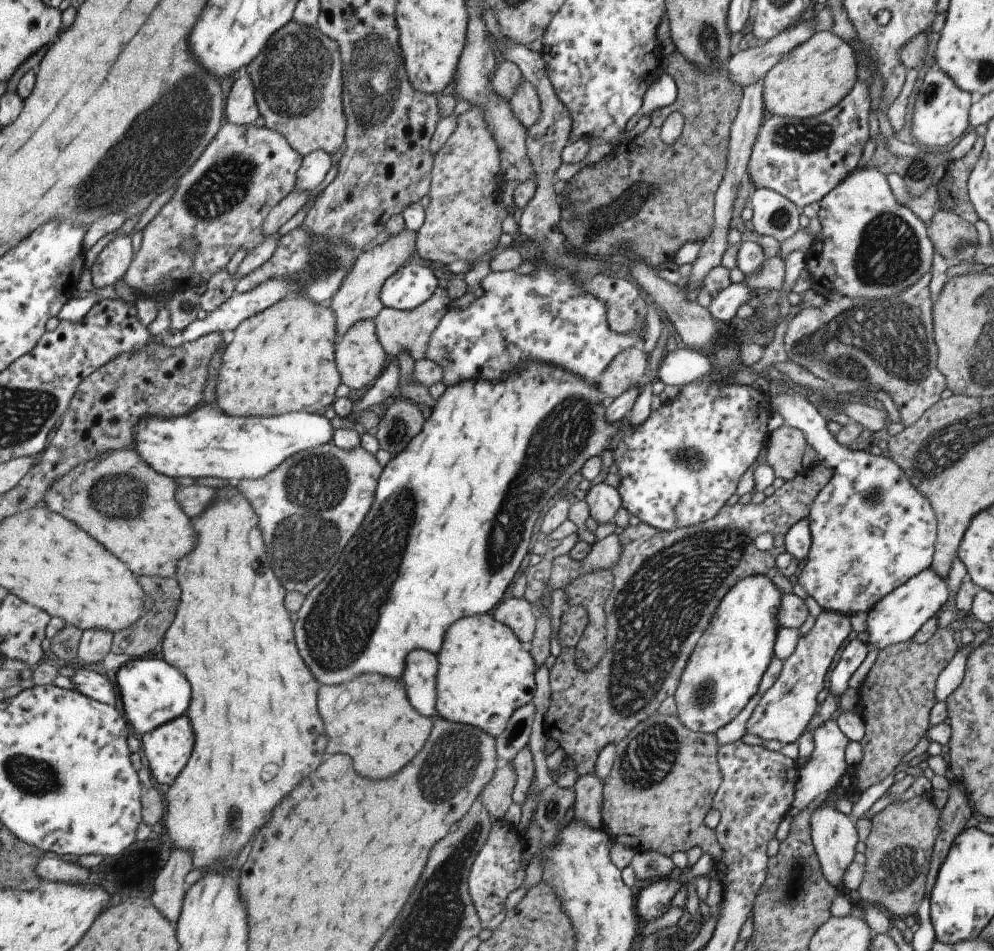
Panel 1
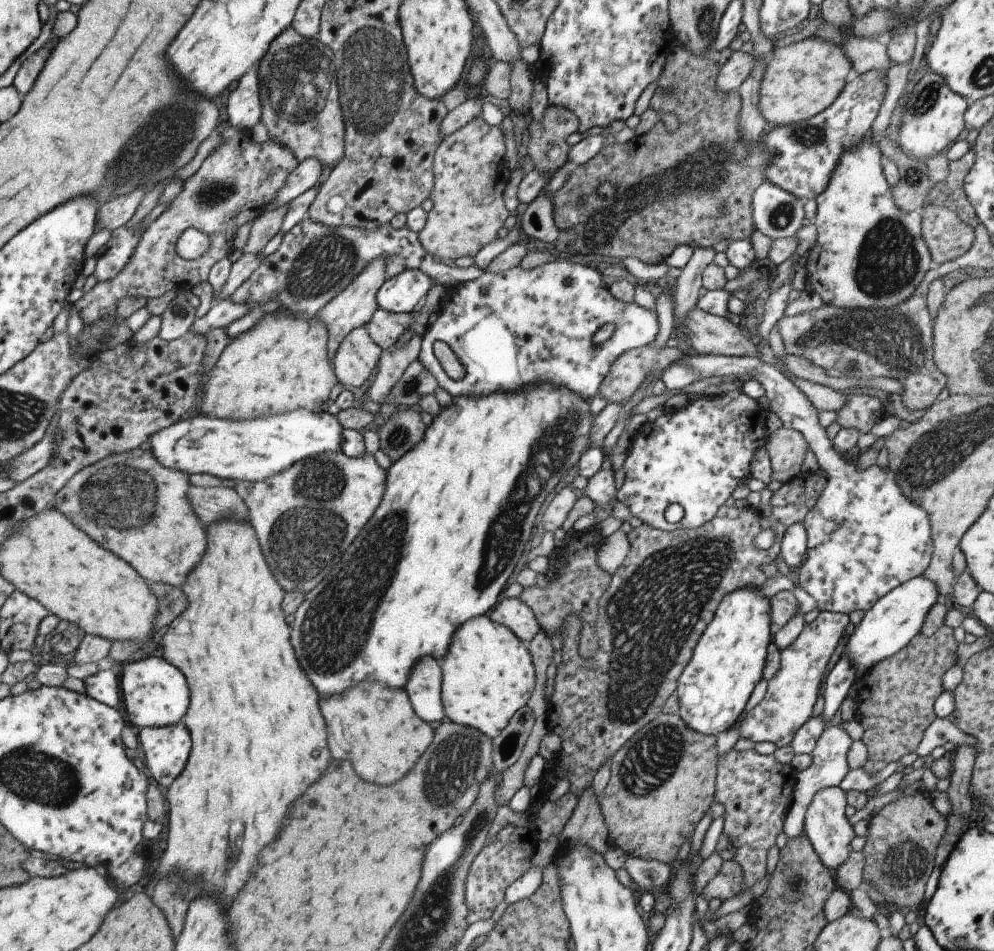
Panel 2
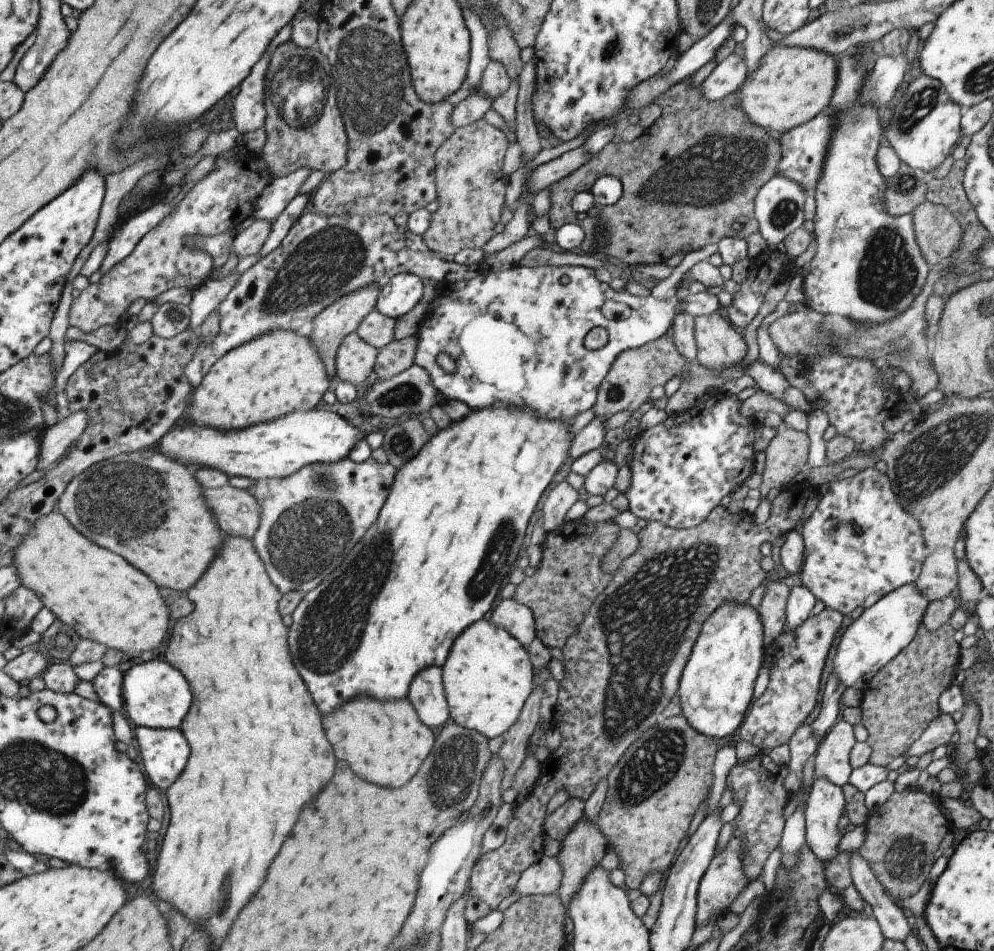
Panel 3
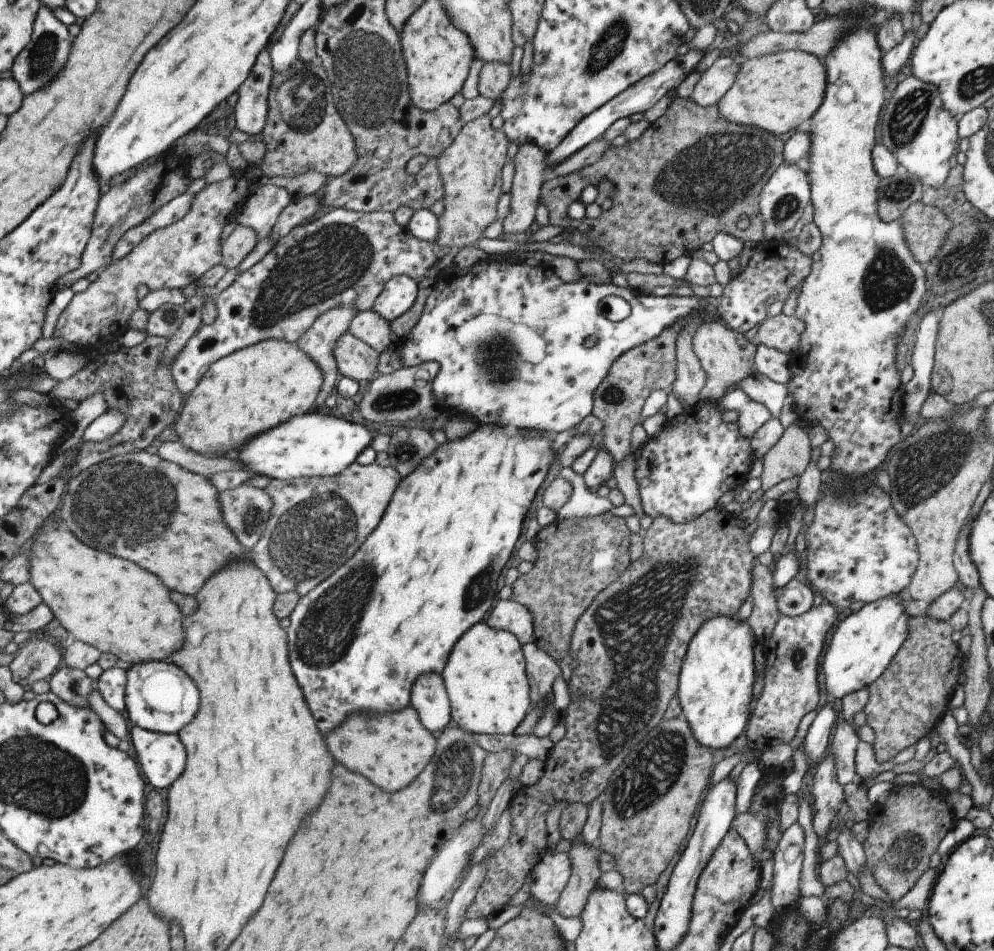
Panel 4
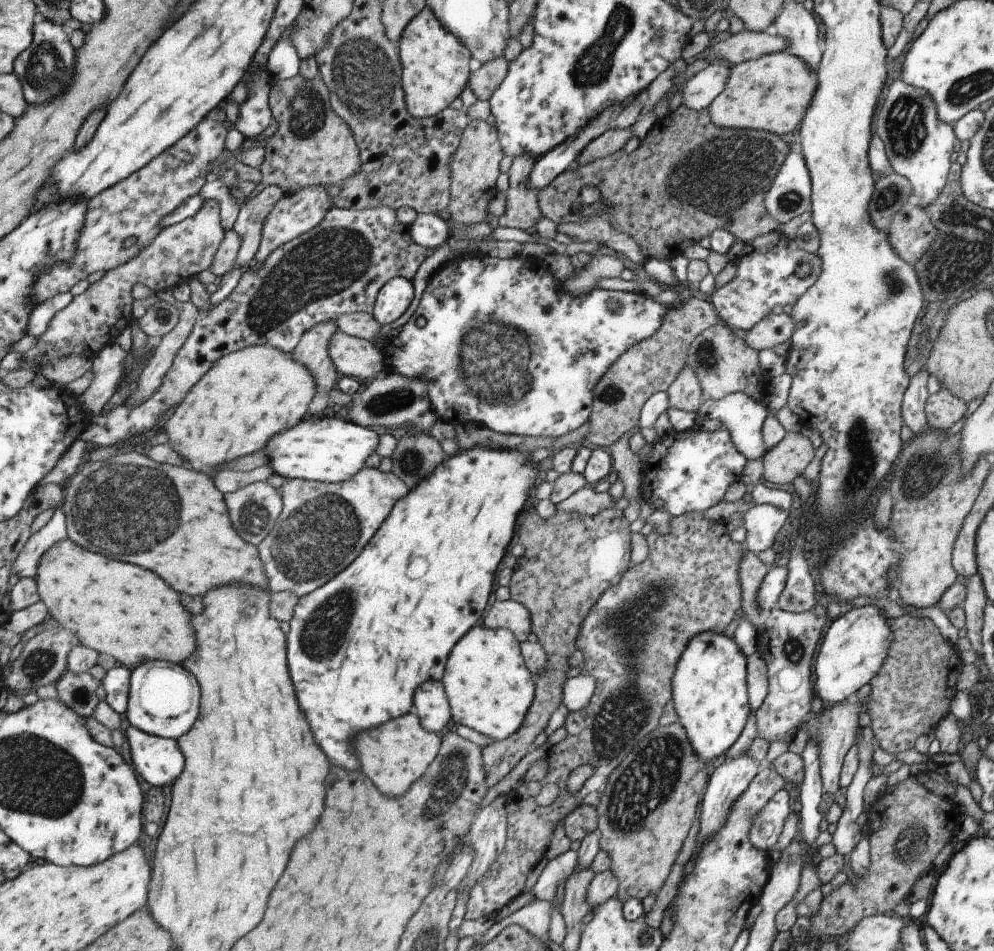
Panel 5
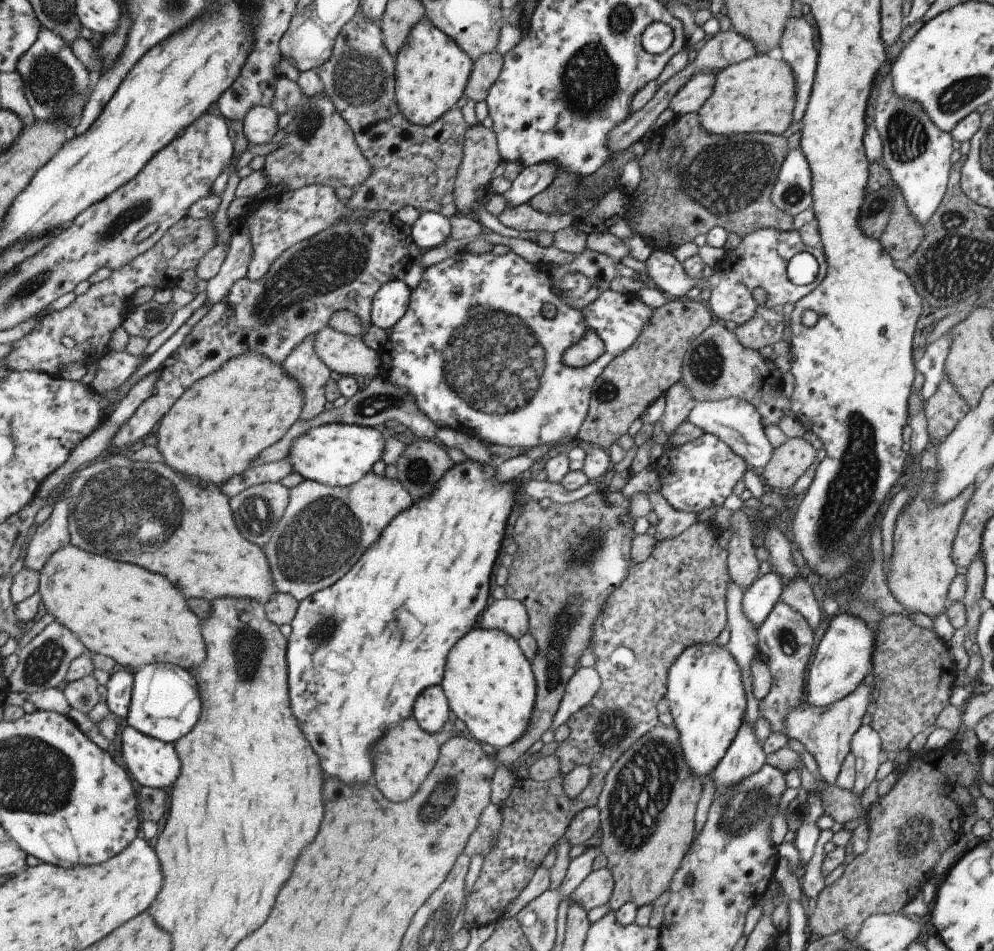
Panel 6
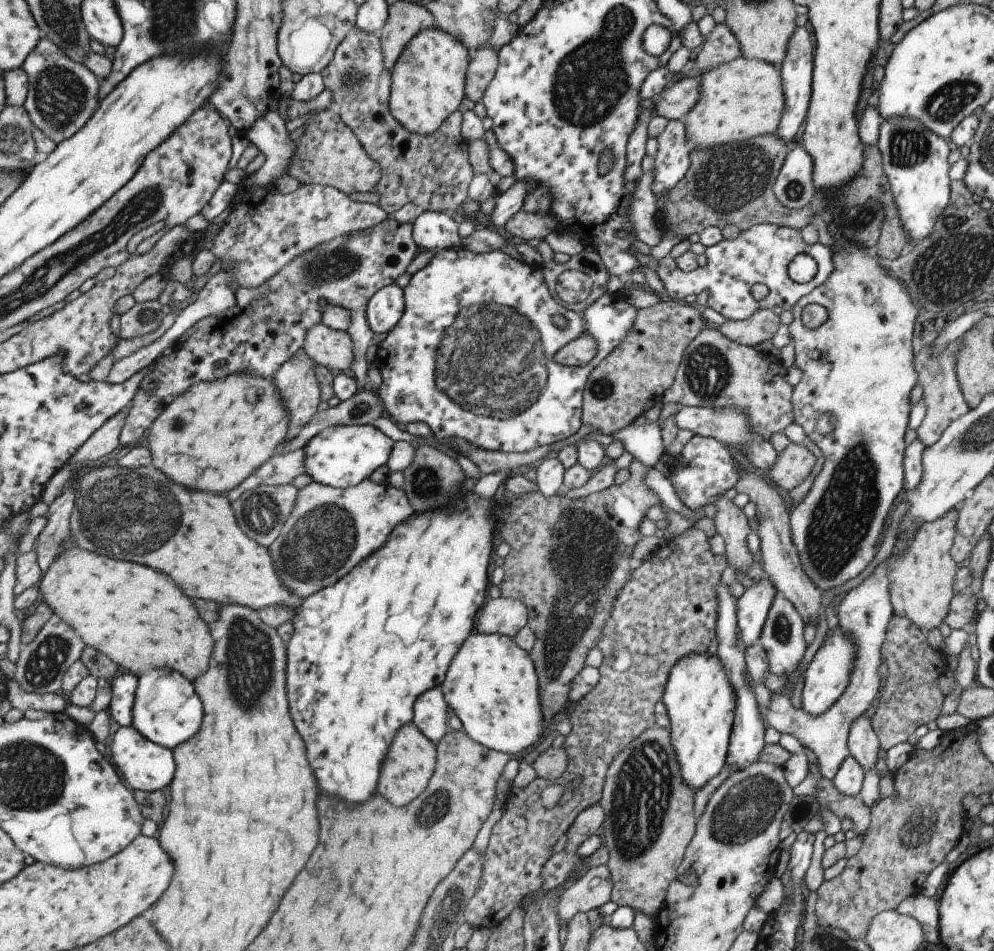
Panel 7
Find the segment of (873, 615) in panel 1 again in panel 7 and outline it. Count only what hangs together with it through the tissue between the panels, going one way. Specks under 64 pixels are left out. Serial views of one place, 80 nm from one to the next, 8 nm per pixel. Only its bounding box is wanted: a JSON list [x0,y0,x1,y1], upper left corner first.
[800,626,856,715]

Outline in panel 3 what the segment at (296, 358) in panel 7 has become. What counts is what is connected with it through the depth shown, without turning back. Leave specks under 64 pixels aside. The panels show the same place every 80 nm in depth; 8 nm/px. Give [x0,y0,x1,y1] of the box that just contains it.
[305,283,380,382]

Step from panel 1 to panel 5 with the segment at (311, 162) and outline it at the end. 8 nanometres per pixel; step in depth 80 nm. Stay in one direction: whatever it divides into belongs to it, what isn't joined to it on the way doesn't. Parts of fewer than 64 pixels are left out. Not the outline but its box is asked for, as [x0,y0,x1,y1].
[233,185,283,270]

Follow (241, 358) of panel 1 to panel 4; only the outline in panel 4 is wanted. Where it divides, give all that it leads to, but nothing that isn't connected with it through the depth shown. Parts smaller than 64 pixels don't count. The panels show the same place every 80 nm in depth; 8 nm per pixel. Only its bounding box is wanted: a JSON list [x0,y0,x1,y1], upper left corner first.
[172,338,322,456]

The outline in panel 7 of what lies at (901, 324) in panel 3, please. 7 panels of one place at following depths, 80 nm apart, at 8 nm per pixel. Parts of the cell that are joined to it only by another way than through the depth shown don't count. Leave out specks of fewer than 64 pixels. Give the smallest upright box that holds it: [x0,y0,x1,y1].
[718,307,779,347]

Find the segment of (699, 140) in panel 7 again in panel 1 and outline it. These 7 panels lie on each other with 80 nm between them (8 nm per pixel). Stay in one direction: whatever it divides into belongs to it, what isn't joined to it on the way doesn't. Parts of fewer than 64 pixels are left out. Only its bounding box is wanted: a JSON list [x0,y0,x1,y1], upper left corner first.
[762,31,857,119]

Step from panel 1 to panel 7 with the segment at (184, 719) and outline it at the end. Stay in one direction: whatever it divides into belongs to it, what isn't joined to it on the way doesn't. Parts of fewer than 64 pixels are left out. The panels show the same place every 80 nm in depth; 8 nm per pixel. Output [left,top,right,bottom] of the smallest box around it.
[111,725,177,792]

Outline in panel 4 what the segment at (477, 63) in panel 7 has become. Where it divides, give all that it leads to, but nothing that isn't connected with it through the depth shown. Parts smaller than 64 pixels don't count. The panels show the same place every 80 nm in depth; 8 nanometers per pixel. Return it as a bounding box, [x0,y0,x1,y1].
[478,62,511,102]

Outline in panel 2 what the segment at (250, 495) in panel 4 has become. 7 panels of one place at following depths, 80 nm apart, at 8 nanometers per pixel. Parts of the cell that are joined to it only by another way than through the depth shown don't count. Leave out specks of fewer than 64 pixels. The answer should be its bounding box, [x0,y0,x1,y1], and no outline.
[189,486,249,524]

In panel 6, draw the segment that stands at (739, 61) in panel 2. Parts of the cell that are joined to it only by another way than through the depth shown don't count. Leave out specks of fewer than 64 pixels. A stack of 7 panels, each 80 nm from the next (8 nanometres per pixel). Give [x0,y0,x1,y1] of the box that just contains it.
[668,72,717,116]

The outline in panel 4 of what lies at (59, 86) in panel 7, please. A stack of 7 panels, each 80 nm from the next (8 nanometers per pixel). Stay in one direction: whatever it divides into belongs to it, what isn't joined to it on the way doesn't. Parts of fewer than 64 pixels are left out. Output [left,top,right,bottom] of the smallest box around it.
[12,3,73,94]

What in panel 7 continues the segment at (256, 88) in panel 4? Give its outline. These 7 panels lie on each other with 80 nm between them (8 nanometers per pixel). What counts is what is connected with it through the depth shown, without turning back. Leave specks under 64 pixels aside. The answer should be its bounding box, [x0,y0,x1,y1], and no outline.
[239,111,294,192]

